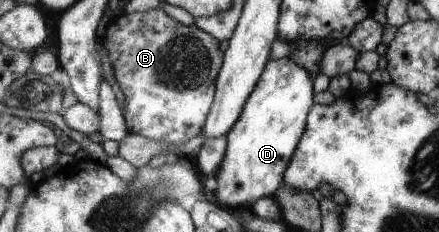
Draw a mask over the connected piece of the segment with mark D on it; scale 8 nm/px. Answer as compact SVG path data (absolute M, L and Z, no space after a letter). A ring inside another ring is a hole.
M288 58L270 60L264 67L263 74L255 89L251 92L245 107L225 139L227 140L223 162L215 174L217 184L214 195L219 206L226 209L249 206L259 198L272 196L283 182L283 172L290 165L292 155L295 154L303 132L306 130L307 114L313 101L313 80L304 67L295 64Z

